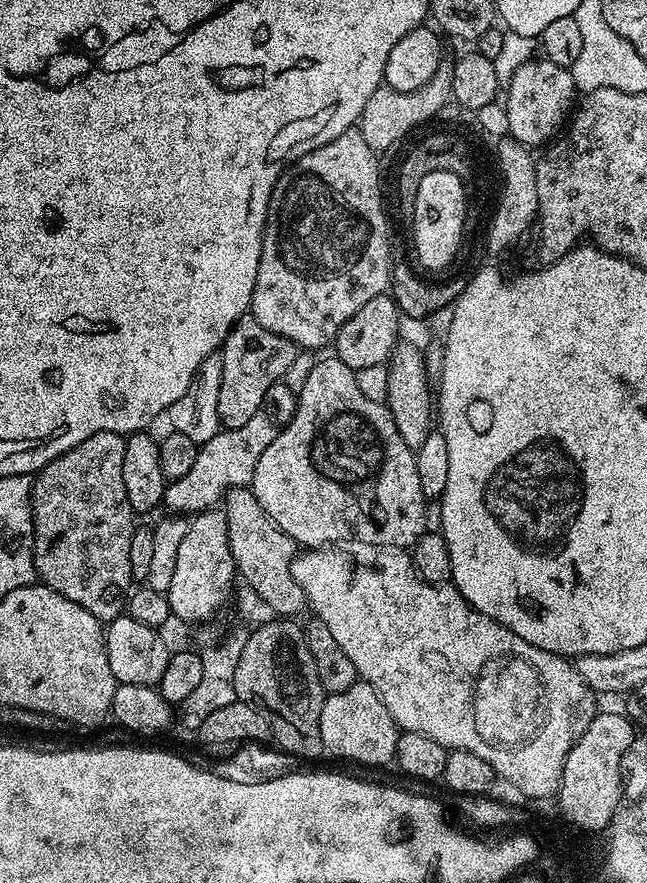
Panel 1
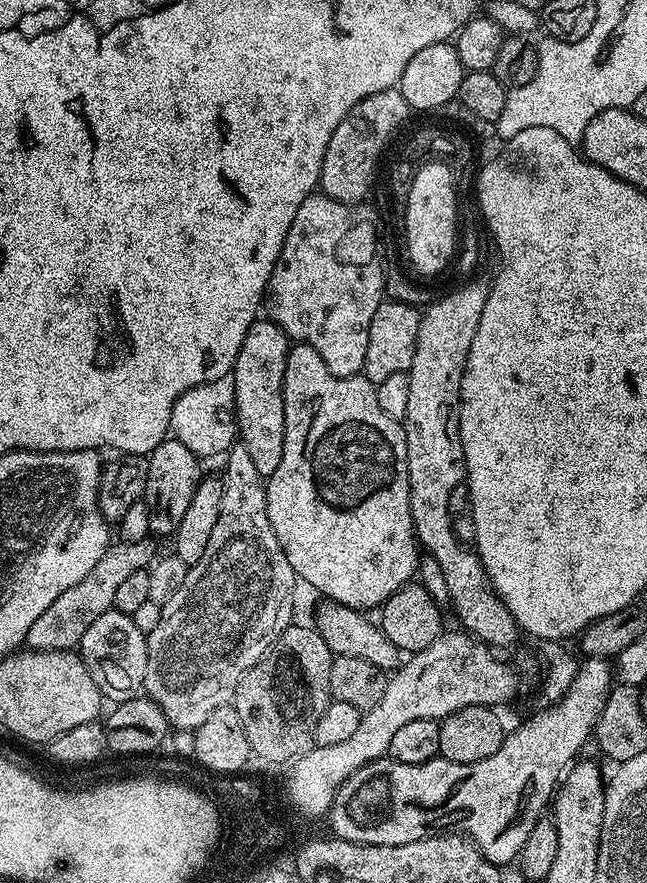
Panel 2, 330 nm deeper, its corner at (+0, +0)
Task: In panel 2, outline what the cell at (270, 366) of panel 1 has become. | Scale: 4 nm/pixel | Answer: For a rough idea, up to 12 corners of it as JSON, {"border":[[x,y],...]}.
{"border":[[257,318],[232,367],[236,431],[255,469],[282,462],[290,341]]}

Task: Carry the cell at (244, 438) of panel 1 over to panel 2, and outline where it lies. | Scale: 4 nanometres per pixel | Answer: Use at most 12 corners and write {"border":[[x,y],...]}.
{"border":[[113,543],[34,621],[27,647],[67,652],[113,611],[119,584],[157,555]]}

